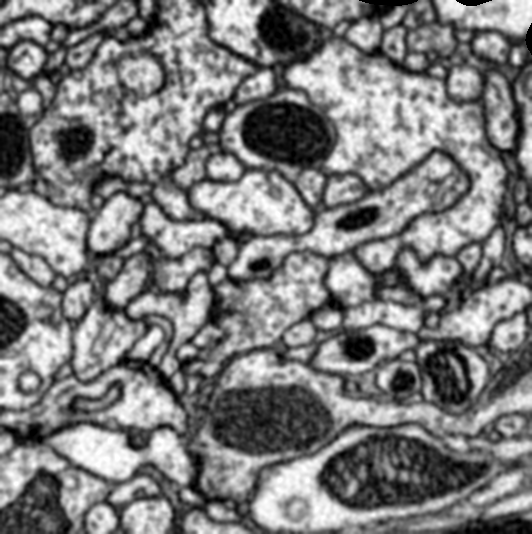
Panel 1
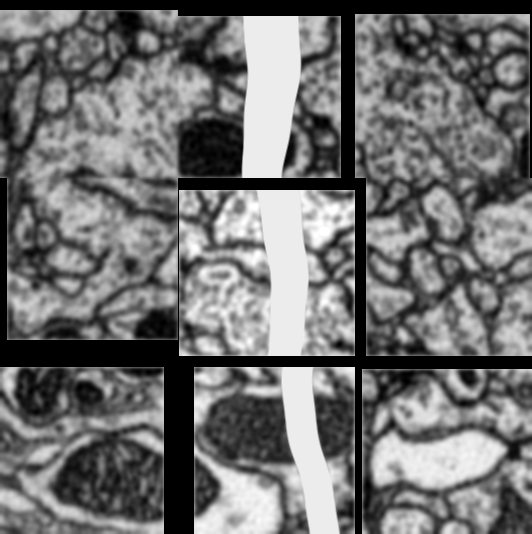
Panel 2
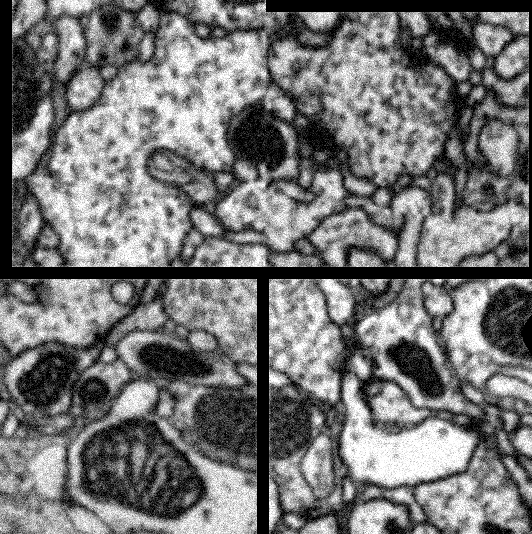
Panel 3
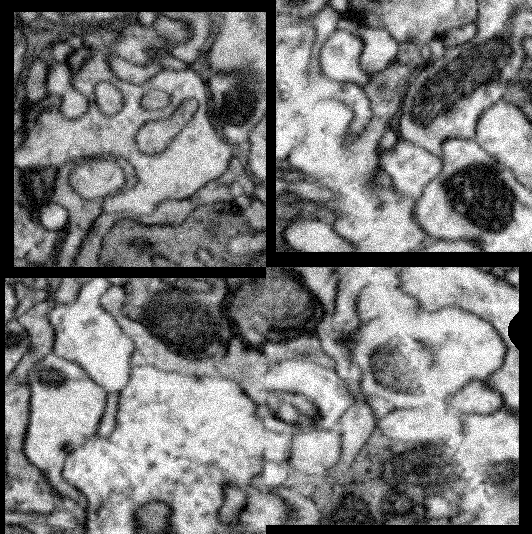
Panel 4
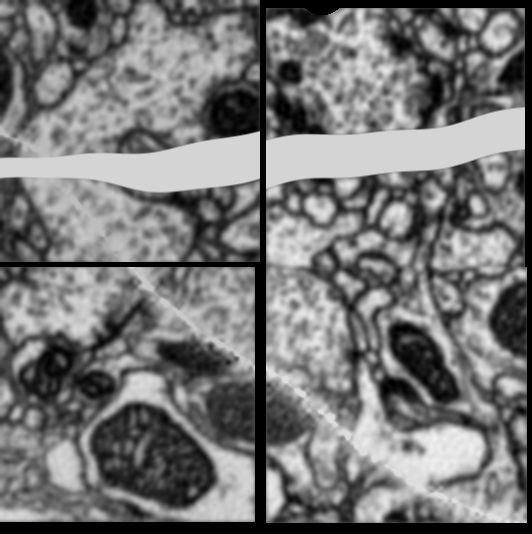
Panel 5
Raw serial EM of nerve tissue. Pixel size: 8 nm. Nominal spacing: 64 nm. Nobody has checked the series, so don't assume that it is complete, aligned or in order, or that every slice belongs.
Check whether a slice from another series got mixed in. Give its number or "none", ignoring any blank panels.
4

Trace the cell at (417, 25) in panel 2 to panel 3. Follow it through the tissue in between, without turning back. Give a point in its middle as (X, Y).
(412, 19)

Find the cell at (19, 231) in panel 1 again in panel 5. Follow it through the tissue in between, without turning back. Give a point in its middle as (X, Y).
(458, 256)

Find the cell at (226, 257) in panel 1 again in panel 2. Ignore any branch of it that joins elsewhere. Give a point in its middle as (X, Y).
(335, 255)

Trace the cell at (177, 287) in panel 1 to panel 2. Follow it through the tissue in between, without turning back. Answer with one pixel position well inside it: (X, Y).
(388, 272)

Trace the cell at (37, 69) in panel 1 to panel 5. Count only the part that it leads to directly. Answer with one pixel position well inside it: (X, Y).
(503, 29)

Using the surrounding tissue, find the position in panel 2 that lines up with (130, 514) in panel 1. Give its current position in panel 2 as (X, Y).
(422, 526)

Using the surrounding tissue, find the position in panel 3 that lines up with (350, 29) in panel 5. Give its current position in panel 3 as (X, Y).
(364, 44)

